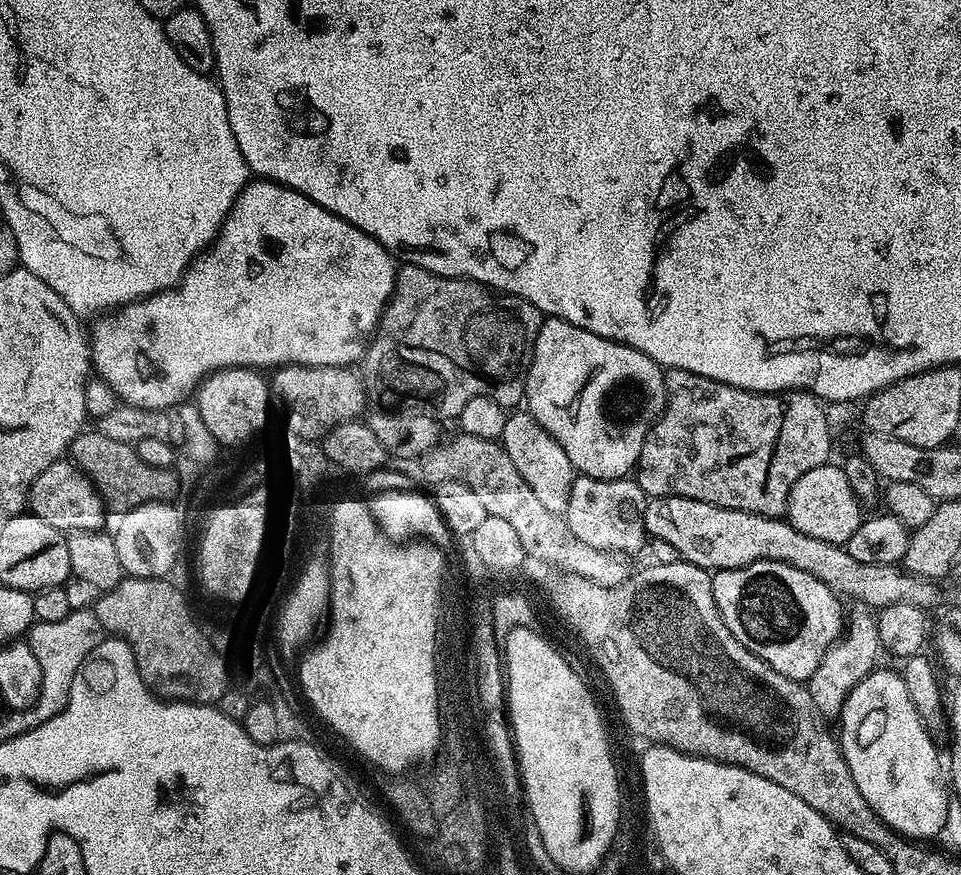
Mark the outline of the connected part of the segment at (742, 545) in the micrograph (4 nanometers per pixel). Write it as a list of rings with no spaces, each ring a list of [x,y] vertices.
[[[658,496],[649,499],[642,513],[647,535],[654,540],[670,542],[678,550],[681,560],[697,564],[700,568],[719,570],[741,568],[759,560],[786,562],[798,570],[806,570],[818,582],[822,582],[841,597],[853,596],[856,602],[872,610],[891,604],[919,604],[928,606],[932,592],[925,581],[905,574],[891,564],[867,564],[850,558],[847,547],[822,542],[822,538],[810,538],[802,534],[787,519],[759,516],[753,512],[730,510],[714,506],[710,502],[698,502],[681,496]]]

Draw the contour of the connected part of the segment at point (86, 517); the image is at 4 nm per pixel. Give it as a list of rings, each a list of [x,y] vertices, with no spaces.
[[[67,459],[55,460],[50,466],[34,478],[31,488],[28,489],[27,507],[31,515],[50,522],[60,532],[95,532],[103,529],[106,524],[106,509],[100,495],[92,487],[88,478]]]

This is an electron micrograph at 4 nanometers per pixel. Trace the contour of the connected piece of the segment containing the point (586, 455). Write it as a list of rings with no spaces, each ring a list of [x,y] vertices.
[[[557,316],[547,317],[538,330],[532,361],[524,378],[526,411],[566,450],[572,467],[582,476],[602,480],[625,479],[640,460],[642,446],[666,402],[665,369],[628,344],[607,340]]]

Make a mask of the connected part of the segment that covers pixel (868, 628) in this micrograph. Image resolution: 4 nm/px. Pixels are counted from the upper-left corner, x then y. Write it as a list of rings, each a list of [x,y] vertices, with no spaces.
[[[856,606],[846,616],[846,623],[840,637],[827,648],[818,662],[818,670],[806,681],[810,698],[814,698],[814,706],[825,718],[836,718],[840,708],[846,702],[850,690],[862,682],[877,667],[876,655],[881,655],[882,649],[878,638],[876,617],[867,607]]]

